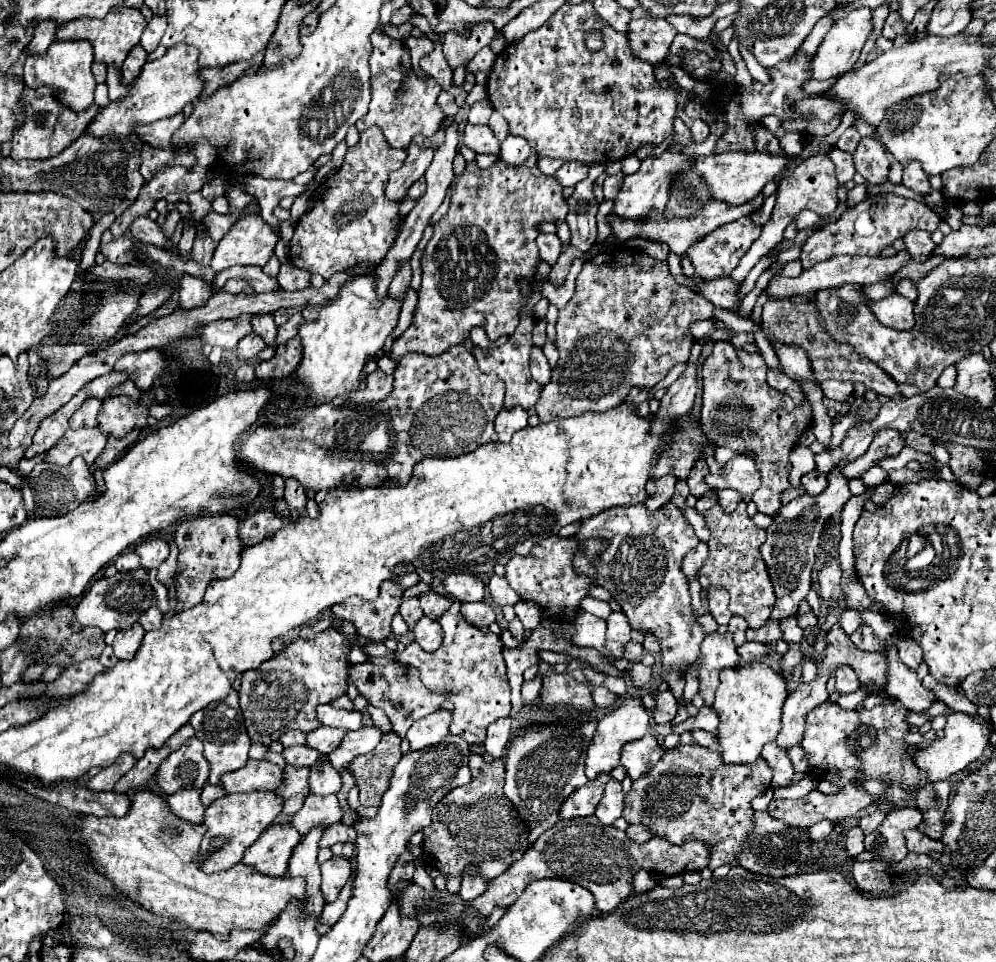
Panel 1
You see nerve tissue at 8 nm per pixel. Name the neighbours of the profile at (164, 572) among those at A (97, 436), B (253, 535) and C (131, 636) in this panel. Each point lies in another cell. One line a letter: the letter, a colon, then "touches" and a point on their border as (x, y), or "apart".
A: apart
B: apart
C: apart

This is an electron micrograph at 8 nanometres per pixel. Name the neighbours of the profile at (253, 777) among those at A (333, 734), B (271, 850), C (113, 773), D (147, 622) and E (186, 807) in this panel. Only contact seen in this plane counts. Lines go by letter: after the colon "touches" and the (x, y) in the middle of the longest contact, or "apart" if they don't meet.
A: apart
B: apart
C: apart
D: apart
E: apart

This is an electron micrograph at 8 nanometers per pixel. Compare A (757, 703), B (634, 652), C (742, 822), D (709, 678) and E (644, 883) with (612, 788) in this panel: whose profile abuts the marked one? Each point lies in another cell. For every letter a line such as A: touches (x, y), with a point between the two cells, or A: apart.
A: apart
B: apart
C: touches (624, 804)
D: apart
E: apart

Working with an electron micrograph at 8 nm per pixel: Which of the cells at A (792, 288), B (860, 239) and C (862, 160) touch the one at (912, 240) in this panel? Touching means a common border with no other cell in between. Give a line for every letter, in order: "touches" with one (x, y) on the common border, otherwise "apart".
A: touches (910, 253)
B: touches (915, 229)
C: apart

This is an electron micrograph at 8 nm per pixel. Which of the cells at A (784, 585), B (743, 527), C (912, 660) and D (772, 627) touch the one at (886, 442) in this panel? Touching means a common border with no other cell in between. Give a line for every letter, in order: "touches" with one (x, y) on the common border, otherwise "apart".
A: touches (842, 473)
B: apart
C: apart
D: apart

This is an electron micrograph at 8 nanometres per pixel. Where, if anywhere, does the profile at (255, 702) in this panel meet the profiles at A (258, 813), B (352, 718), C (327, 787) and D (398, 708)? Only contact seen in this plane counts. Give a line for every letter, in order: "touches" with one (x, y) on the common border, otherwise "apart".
A: apart
B: touches (316, 712)
C: apart
D: touches (346, 675)

